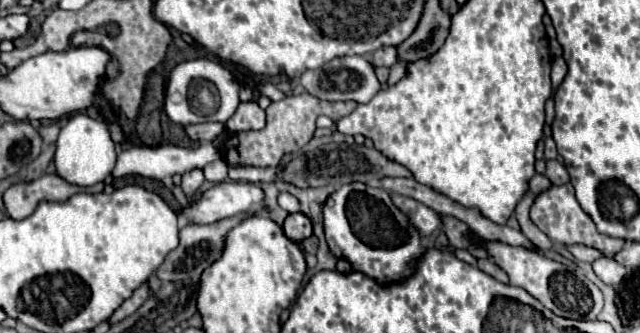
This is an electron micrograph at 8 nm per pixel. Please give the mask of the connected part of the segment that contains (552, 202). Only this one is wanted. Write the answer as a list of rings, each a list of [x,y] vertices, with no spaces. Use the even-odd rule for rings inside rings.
[[[562,185],[562,187],[550,187],[546,189],[544,193],[540,193],[536,199],[534,199],[534,205],[530,207],[530,221],[534,225],[538,225],[538,229],[542,233],[546,233],[554,243],[560,243],[560,245],[586,245],[586,247],[594,247],[598,251],[602,251],[604,257],[614,257],[624,241],[620,239],[612,239],[612,237],[606,237],[602,233],[596,231],[592,219],[582,211],[582,207],[578,205],[576,197],[574,197],[574,189],[572,185]]]

